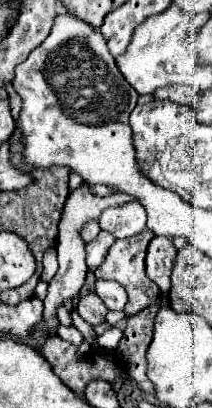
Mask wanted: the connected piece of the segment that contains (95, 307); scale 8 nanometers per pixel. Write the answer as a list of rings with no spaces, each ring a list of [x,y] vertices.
[[[90,292],[90,294],[82,296],[82,298],[78,300],[78,304],[76,304],[76,310],[78,310],[78,314],[80,314],[86,322],[90,322],[92,326],[102,324],[102,322],[104,322],[104,316],[106,316],[106,312],[108,312],[106,304],[102,302],[102,298],[100,298],[96,292]]]

